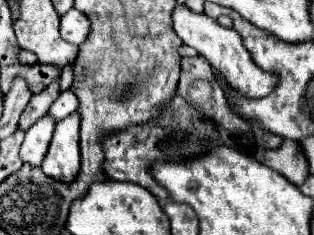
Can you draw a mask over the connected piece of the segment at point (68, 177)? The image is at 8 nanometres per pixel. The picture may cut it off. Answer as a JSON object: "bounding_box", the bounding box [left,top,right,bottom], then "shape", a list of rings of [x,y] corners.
{"bounding_box":[42,114,80,184],"shape":[[[70,114],[56,124],[54,138],[42,162],[42,172],[58,182],[72,184],[80,172],[80,118]]]}

